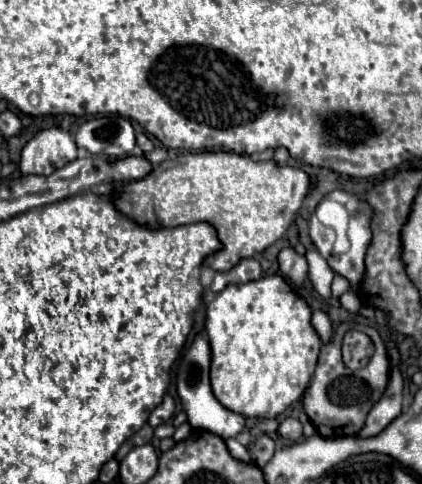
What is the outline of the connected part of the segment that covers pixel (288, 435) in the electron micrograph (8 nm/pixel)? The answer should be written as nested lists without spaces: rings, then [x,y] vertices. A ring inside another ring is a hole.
[[[287,417],[287,419],[283,419],[281,423],[279,423],[279,435],[283,437],[283,439],[291,439],[291,441],[299,441],[299,439],[303,439],[303,431],[301,431],[301,423],[299,423],[299,419],[293,419],[293,417]]]

